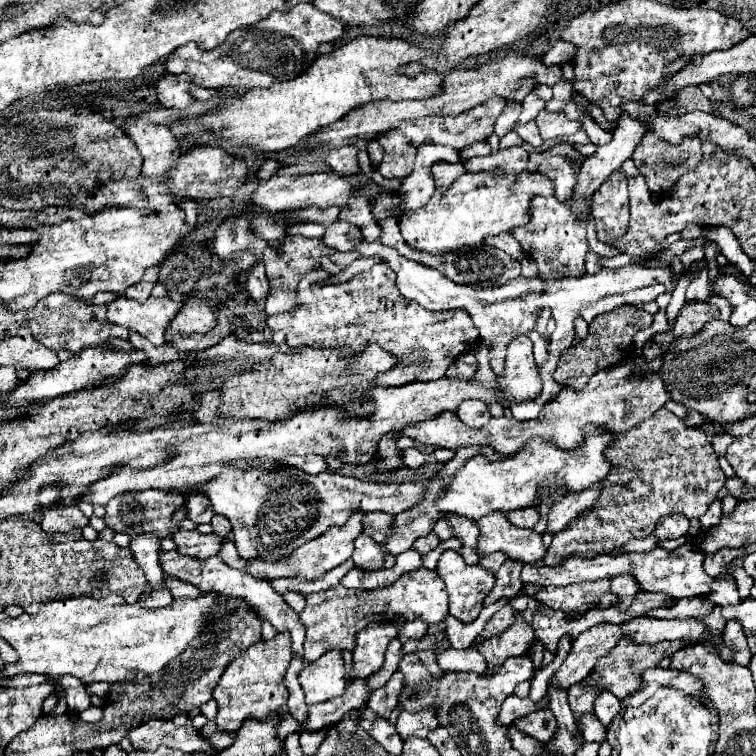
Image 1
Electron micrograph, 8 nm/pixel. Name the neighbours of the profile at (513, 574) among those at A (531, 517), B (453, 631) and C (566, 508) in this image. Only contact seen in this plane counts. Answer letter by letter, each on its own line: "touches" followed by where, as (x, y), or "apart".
A: apart
B: touches (496, 601)
C: apart

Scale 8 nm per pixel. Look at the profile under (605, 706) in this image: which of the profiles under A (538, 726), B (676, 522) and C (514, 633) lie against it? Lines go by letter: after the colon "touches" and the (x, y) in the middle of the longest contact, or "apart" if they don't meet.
A: apart
B: apart
C: apart

